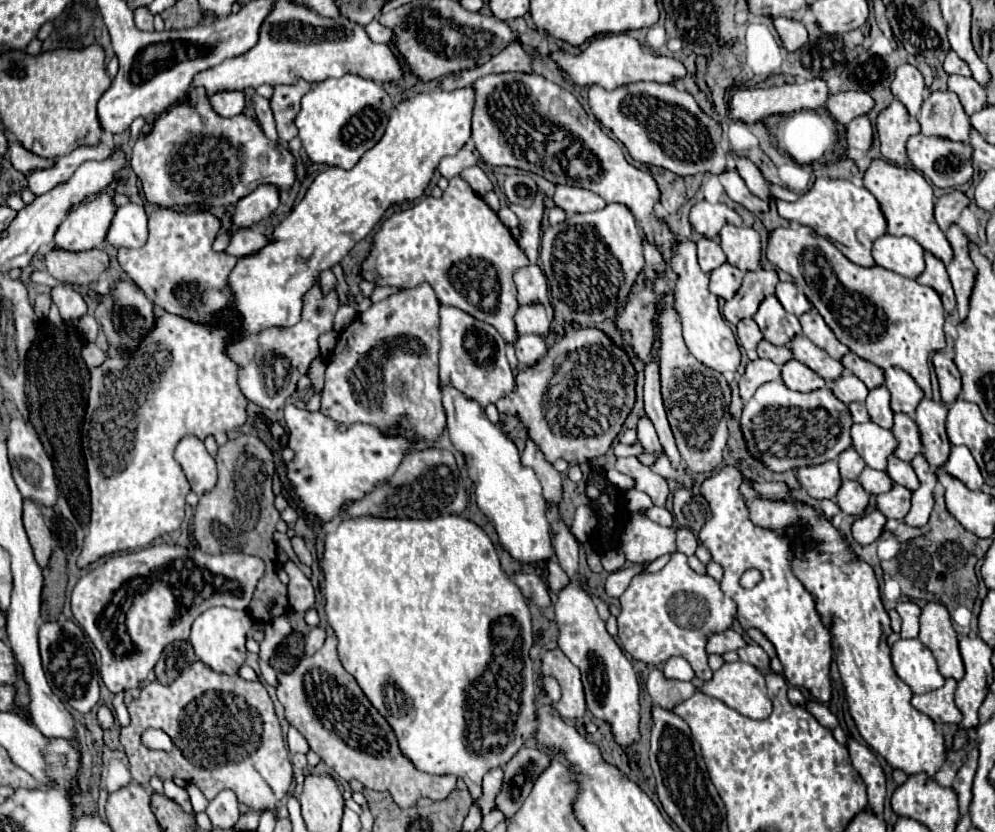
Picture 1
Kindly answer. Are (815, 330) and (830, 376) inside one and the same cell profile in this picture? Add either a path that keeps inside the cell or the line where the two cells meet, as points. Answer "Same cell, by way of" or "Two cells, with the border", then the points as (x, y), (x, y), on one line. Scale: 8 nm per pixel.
Two cells, with the border (802, 334), (815, 343), (817, 347), (826, 351), (833, 359), (841, 360)

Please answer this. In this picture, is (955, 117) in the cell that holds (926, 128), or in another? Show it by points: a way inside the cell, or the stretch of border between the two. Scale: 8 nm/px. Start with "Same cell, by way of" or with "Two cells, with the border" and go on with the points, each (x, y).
Same cell, by way of (956, 132)

